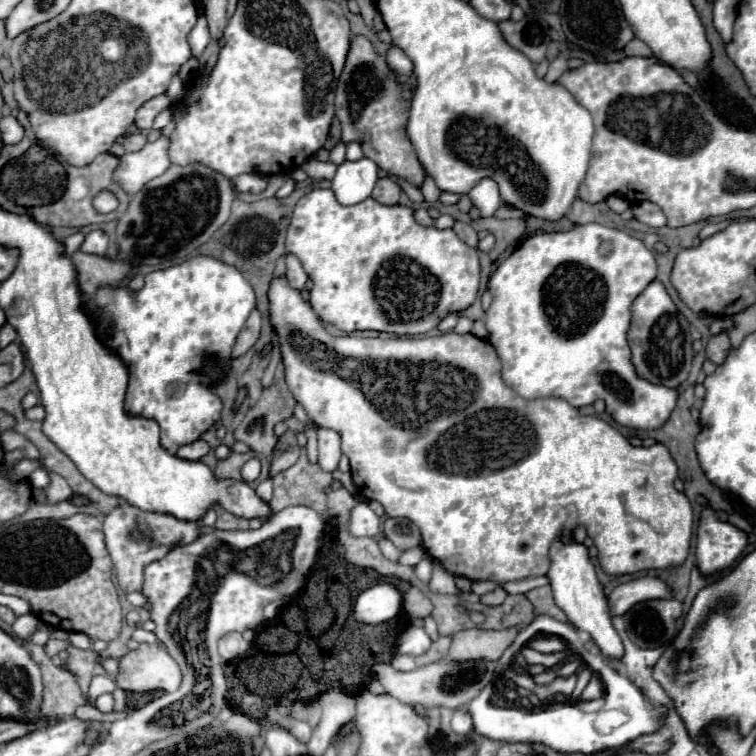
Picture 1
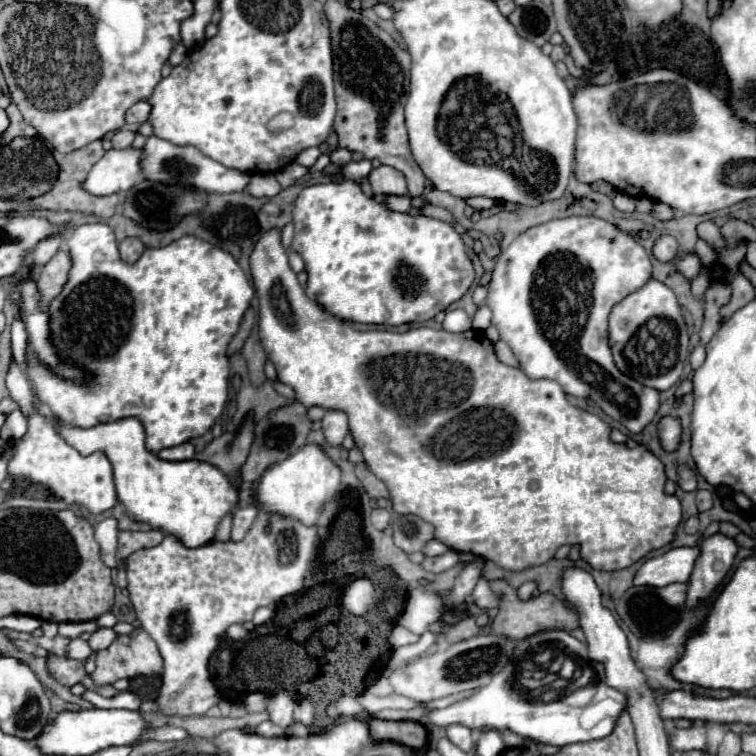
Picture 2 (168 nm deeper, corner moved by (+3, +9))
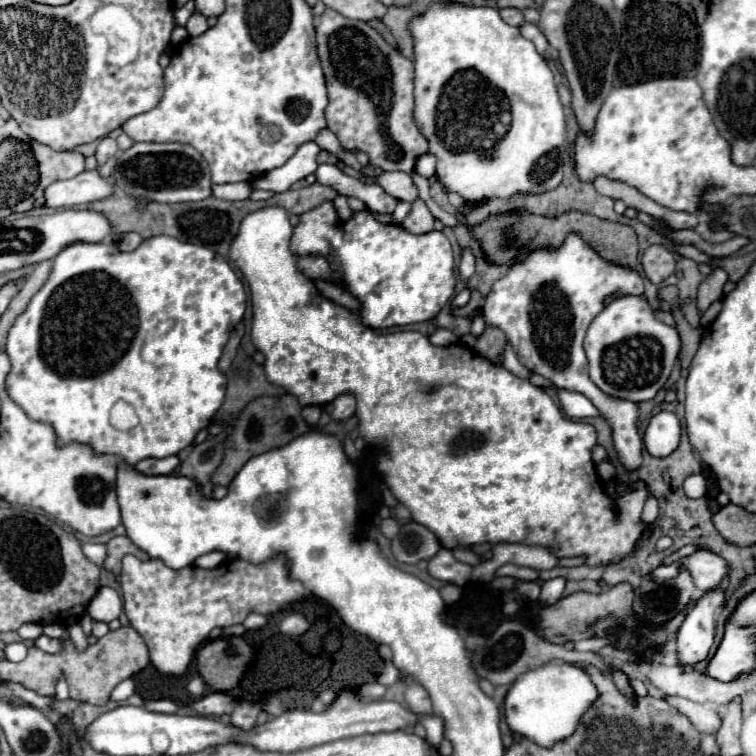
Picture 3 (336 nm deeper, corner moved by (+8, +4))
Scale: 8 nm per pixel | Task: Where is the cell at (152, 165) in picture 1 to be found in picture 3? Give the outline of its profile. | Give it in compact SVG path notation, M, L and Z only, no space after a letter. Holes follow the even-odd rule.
M83 171L73 179L51 183L43 193L45 197L43 207L57 209L57 207L83 205L105 199L107 195L111 195L111 191L113 183L103 179L97 171Z

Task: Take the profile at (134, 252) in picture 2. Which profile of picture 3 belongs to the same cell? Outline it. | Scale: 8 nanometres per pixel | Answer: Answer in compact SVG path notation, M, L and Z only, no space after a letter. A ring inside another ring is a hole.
M127 233L127 235L121 237L121 241L119 241L119 249L121 249L121 251L133 251L133 249L137 249L137 245L139 245L141 241L143 241L143 239L141 239L139 233Z

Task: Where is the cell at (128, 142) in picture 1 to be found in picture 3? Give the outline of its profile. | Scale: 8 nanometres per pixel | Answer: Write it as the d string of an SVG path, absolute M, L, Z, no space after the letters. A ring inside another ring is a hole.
M103 137L103 139L99 141L99 145L97 145L97 151L95 151L97 163L103 165L103 163L105 163L107 159L111 159L115 153L117 153L117 143L115 143L115 139Z

